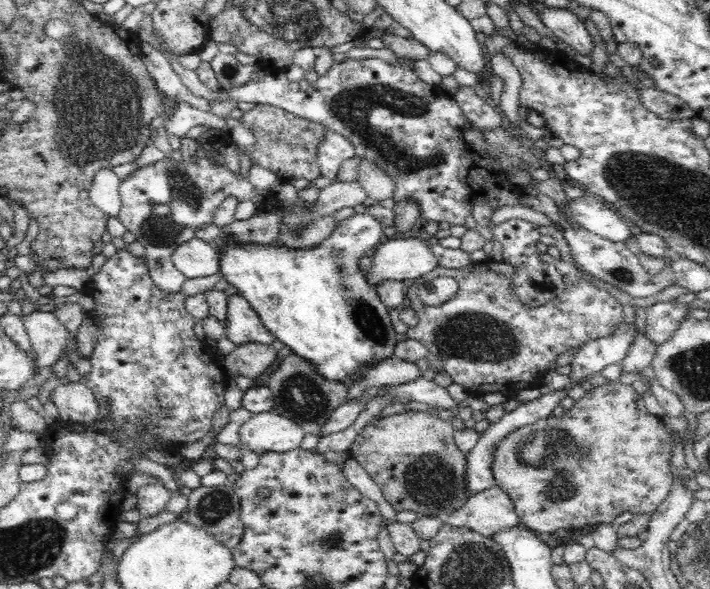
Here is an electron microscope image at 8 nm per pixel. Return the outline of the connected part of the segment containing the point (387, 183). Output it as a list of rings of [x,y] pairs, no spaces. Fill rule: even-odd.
[[[361,160],[358,164],[358,183],[364,187],[370,198],[378,201],[392,198],[393,182],[384,169],[369,160]]]

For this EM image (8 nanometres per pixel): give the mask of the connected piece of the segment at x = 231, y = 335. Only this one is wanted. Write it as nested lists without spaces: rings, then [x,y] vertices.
[[[238,294],[228,298],[228,320],[224,324],[224,337],[236,346],[250,342],[270,345],[275,339],[251,304]]]

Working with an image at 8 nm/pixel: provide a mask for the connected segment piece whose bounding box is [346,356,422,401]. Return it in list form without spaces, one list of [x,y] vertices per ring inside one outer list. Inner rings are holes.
[[[394,356],[388,357],[378,365],[372,365],[370,370],[364,370],[356,382],[348,387],[346,401],[357,398],[368,388],[374,386],[397,385],[413,381],[416,377],[422,377],[422,373],[414,362],[400,360]]]

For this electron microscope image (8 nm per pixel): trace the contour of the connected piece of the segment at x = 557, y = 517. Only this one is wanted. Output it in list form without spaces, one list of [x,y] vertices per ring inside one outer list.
[[[610,381],[607,384],[593,387],[586,391],[583,398],[580,398],[575,404],[564,411],[562,417],[557,418],[550,415],[548,418],[542,418],[534,424],[526,424],[516,428],[514,432],[506,434],[500,444],[496,444],[494,450],[494,460],[492,460],[493,479],[496,486],[500,486],[509,498],[513,501],[515,512],[519,517],[519,525],[534,532],[554,533],[559,529],[580,529],[585,525],[596,525],[600,523],[612,524],[613,521],[623,512],[630,512],[632,515],[652,515],[660,504],[668,497],[675,484],[674,474],[672,474],[672,442],[676,438],[676,433],[668,430],[662,418],[651,414],[644,405],[642,394],[639,394],[632,385]]]

